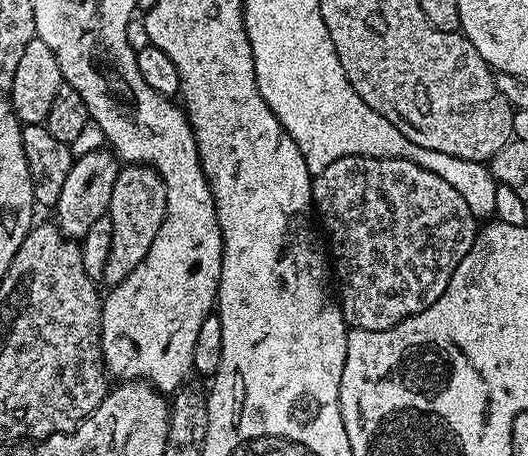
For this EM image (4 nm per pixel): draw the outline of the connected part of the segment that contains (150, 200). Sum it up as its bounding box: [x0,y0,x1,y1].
[101,163,166,285]

